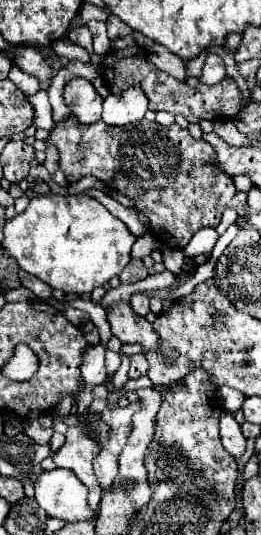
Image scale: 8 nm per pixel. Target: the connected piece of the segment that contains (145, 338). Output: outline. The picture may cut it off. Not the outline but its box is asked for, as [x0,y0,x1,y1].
[109,303,179,363]

